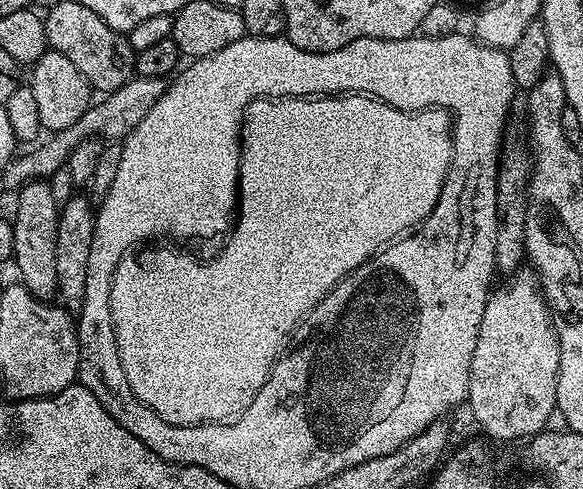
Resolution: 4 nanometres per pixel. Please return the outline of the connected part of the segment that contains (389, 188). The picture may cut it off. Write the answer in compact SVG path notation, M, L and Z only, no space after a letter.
M334 94L332 96L318 96L316 98L262 98L260 100L252 100L245 108L245 122L241 130L239 211L236 213L235 223L228 233L228 236L230 235L229 241L218 250L217 257L215 257L214 260L200 260L195 253L184 252L181 248L149 248L153 246L141 246L126 254L115 270L113 281L109 287L109 305L111 306L111 318L113 319L113 343L116 352L119 354L119 362L123 362L123 374L127 374L127 382L131 386L131 390L148 408L155 410L155 414L159 414L159 418L163 418L172 424L224 424L240 416L243 410L247 410L247 406L251 406L255 394L259 394L259 390L267 382L269 372L274 364L276 364L278 356L282 355L283 347L281 348L281 346L284 344L285 339L288 338L293 327L299 324L305 316L308 315L310 309L314 308L317 303L340 282L342 277L354 272L356 268L368 264L382 248L386 247L390 242L396 241L402 234L416 229L418 225L430 216L433 212L433 207L437 205L441 188L445 185L445 175L449 172L449 163L453 155L455 155L455 132L451 127L450 113L444 108L425 106L420 110L402 110L400 107L386 104L385 101L380 98L374 98L364 94Z

